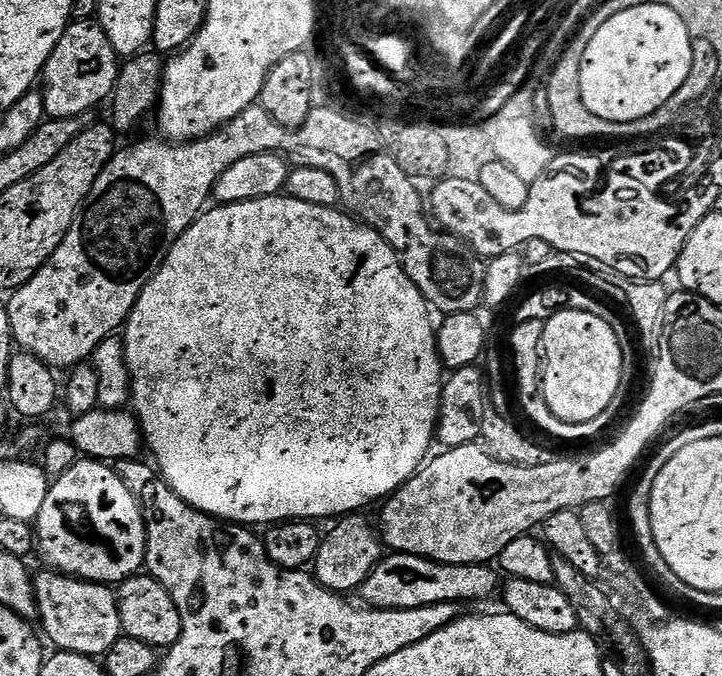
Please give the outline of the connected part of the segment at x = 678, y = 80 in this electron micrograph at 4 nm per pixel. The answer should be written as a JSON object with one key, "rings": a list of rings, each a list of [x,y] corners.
{"rings":[[[634,6],[630,10],[622,10],[622,14],[614,14],[614,18],[610,18],[608,21],[603,21],[601,28],[589,35],[580,59],[580,86],[585,113],[589,117],[596,116],[594,118],[597,121],[608,120],[610,123],[634,122],[636,119],[655,114],[658,109],[668,103],[670,98],[674,98],[682,90],[683,84],[687,82],[692,66],[692,41],[690,30],[686,30],[686,22],[682,22],[682,18],[678,18],[678,14],[674,14],[674,10],[670,10],[670,6]]]}

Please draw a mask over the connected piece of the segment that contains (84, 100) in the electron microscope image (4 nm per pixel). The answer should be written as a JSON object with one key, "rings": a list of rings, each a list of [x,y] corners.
{"rings":[[[73,19],[58,46],[54,46],[54,54],[50,54],[42,73],[45,113],[53,120],[91,113],[91,108],[111,97],[120,65],[121,61],[114,46],[110,46],[110,38],[106,38],[103,26],[95,19]]]}

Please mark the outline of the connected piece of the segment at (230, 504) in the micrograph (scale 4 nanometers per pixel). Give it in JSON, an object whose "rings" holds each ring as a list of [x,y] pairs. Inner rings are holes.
{"rings":[[[291,198],[247,200],[237,204],[221,204],[209,207],[203,214],[197,216],[196,221],[176,239],[174,246],[170,249],[168,255],[164,257],[162,266],[154,274],[152,281],[144,285],[138,302],[133,306],[132,313],[128,315],[128,323],[122,329],[124,360],[128,363],[128,375],[130,377],[130,400],[133,405],[136,403],[134,415],[140,422],[140,431],[143,439],[146,441],[147,447],[148,444],[152,447],[152,452],[156,455],[157,462],[160,463],[156,463],[159,474],[168,484],[175,486],[174,489],[177,495],[186,503],[191,504],[200,512],[216,517],[217,520],[245,526],[257,526],[256,524],[271,526],[290,520],[320,522],[323,516],[343,518],[349,514],[356,514],[364,510],[367,504],[372,504],[375,500],[377,502],[383,501],[391,496],[393,492],[399,490],[410,477],[420,471],[422,465],[429,459],[430,453],[433,451],[431,448],[432,446],[434,447],[434,441],[437,439],[436,422],[440,416],[440,395],[443,392],[446,372],[440,369],[440,366],[442,367],[442,359],[437,348],[437,329],[435,327],[432,328],[433,313],[430,311],[430,305],[418,290],[418,286],[414,286],[414,282],[405,274],[404,267],[400,265],[400,257],[397,256],[396,251],[373,228],[369,228],[363,222],[354,222],[351,215],[336,216],[336,214],[338,214],[336,208],[312,208],[310,202],[298,202]],[[192,416],[196,416],[197,422],[201,424],[200,441],[192,440],[192,428],[188,425],[192,420]],[[180,472],[184,476],[190,475],[191,472],[200,472],[200,484],[208,489],[200,488],[195,492],[194,489],[187,488],[184,484],[176,484],[180,480]]]}

